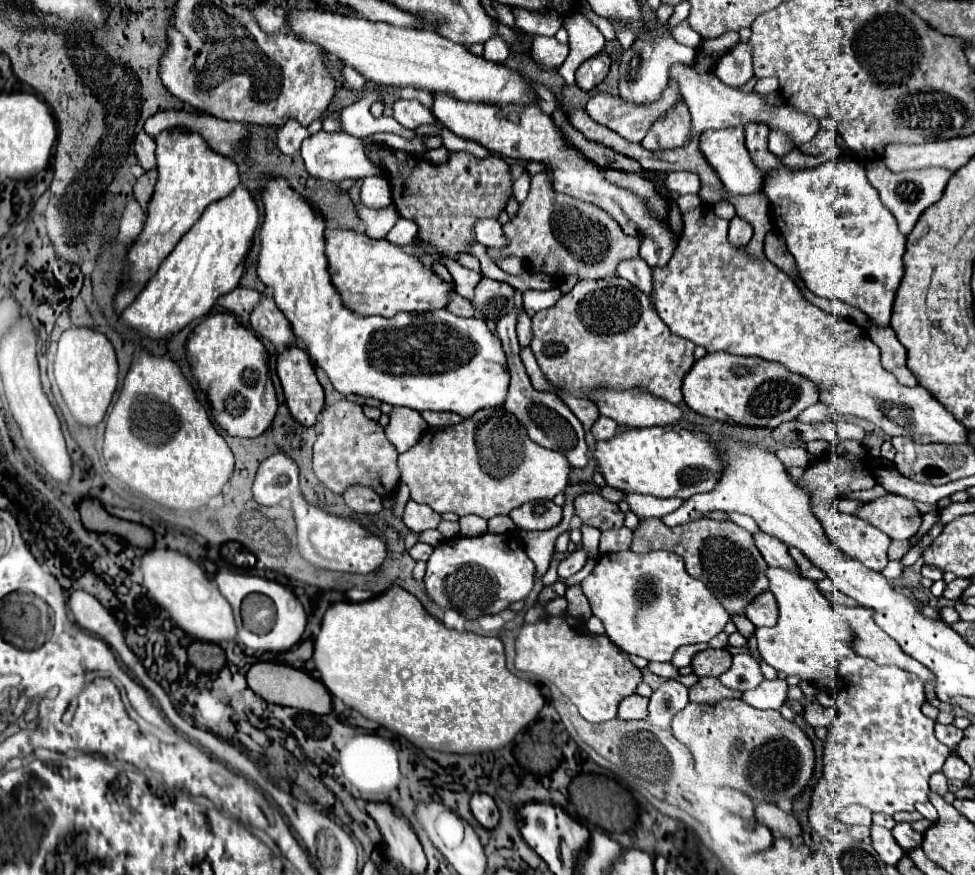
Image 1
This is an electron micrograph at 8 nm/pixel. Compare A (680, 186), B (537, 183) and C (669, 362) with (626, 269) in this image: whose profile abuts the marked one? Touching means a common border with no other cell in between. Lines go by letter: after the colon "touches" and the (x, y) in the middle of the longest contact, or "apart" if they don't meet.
A: apart
B: touches (624, 260)
C: touches (636, 287)

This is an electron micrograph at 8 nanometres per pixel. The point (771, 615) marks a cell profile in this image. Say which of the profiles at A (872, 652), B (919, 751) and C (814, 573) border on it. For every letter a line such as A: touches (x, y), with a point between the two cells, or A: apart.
A: apart
B: touches (777, 610)
C: apart

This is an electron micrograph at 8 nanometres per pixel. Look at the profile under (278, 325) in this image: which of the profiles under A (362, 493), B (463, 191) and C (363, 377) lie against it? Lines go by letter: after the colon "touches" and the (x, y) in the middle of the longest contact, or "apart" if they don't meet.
A: apart
B: apart
C: touches (286, 317)

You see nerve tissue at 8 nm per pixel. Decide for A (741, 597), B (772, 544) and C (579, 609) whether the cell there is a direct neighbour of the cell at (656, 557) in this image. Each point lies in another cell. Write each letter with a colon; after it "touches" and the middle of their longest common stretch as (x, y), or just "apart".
A: touches (687, 572)
B: apart
C: touches (586, 599)

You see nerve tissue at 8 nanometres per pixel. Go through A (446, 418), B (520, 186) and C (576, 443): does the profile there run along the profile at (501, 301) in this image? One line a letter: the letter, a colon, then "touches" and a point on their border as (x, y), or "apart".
A: apart
B: apart
C: touches (504, 315)

